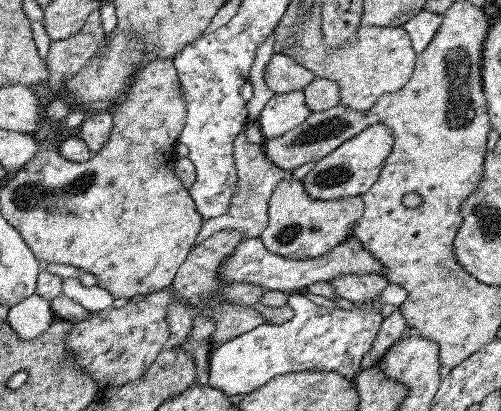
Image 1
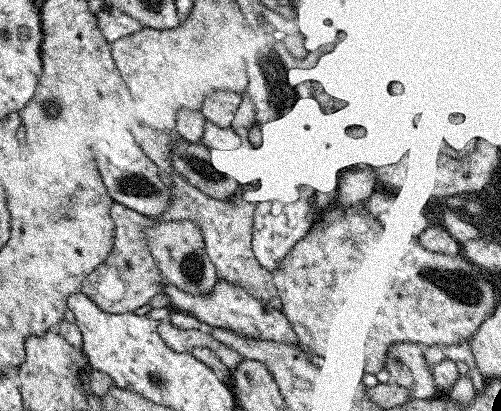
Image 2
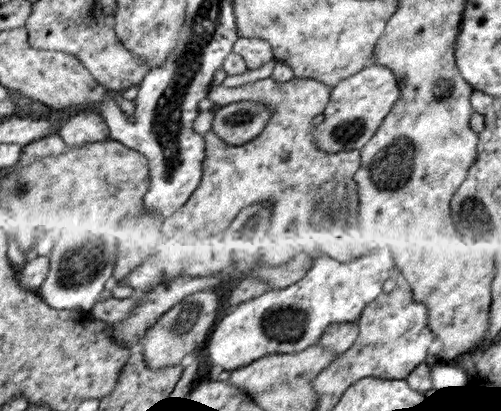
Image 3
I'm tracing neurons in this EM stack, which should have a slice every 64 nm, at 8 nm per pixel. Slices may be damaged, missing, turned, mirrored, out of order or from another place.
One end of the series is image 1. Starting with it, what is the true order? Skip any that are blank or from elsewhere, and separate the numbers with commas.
1, 2, 3

